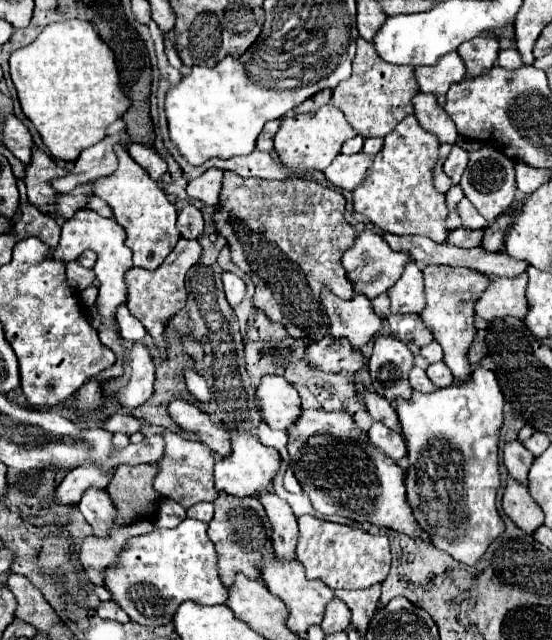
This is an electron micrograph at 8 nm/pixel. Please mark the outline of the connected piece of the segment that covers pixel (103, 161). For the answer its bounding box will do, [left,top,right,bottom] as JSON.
[50,131,130,195]

